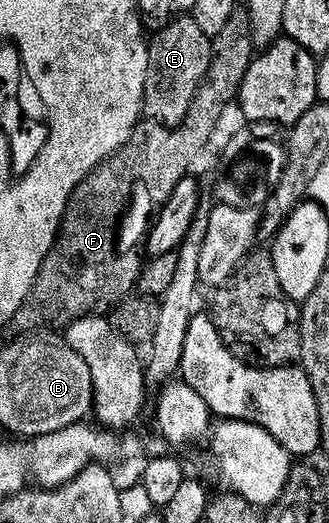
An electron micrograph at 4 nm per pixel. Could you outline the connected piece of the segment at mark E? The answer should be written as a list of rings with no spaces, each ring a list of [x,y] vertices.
[[[192,17],[171,19],[161,28],[158,36],[149,40],[150,60],[146,78],[146,99],[142,109],[147,120],[160,123],[164,127],[180,127],[186,122],[192,103],[208,69],[212,65],[216,48],[211,36],[196,25]]]

